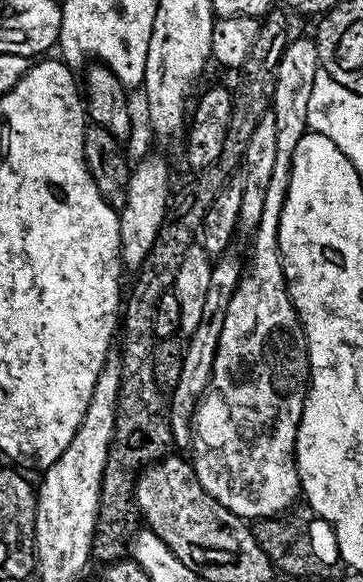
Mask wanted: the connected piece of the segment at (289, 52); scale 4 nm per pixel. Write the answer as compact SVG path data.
M293 37L280 54L271 108L276 120L277 155L270 186L266 190L262 218L250 238L252 267L243 271L238 288L230 300L230 308L226 308L226 320L222 320L222 332L218 336L218 348L214 356L212 379L192 417L190 461L193 472L198 476L198 484L202 484L207 494L222 504L222 508L230 508L230 512L245 520L283 515L297 505L302 494L296 467L296 437L308 395L308 341L288 295L288 281L284 279L284 265L278 248L278 224L290 184L294 148L298 148L298 140L309 133L306 107L310 105L314 76L319 70L318 48L311 37Z

